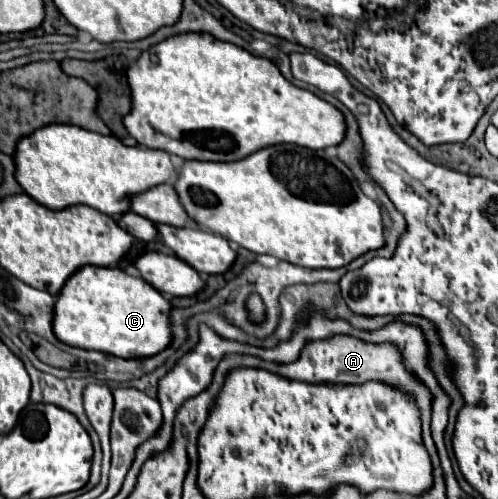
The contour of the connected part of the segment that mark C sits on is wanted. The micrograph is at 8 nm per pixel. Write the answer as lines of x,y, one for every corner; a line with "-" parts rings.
86,265
58,293
52,323
56,339
66,345
124,359
150,357
162,351
172,339
168,311
168,299
144,279
132,277
119,267

